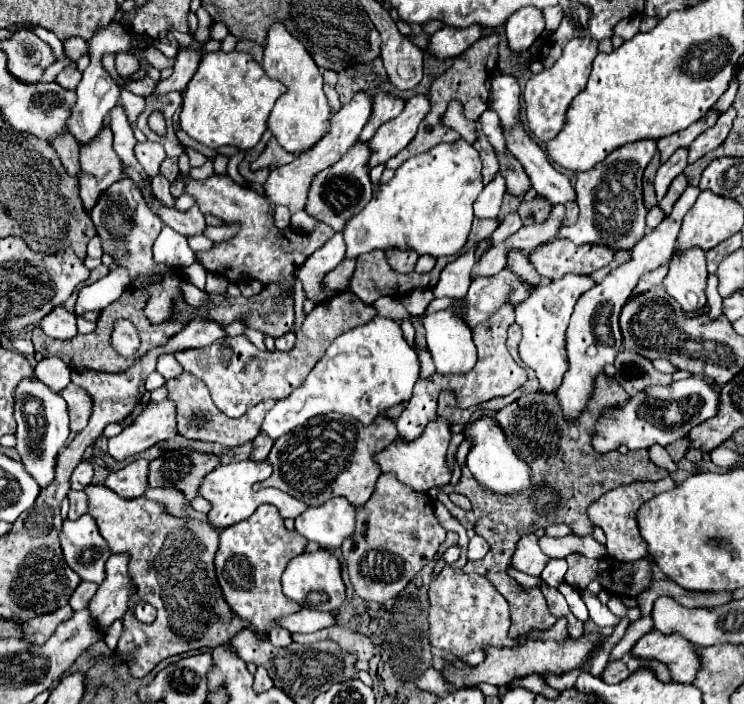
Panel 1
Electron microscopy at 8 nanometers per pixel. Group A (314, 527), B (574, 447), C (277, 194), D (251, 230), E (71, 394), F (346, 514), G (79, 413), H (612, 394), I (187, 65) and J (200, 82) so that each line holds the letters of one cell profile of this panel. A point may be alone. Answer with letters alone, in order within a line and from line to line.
A F
B H
C
D
E G
I
J

